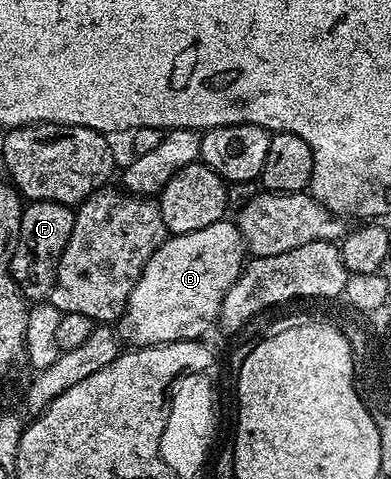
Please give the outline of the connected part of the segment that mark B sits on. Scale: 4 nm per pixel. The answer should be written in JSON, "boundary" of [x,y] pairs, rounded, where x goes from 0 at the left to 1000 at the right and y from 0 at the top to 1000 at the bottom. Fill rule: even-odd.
{"boundary":[[[573,457],[514,474],[514,482],[483,482],[430,493],[417,509],[391,524],[371,549],[366,570],[350,582],[340,608],[325,626],[325,695],[345,710],[348,722],[419,720],[435,712],[496,712],[527,706],[540,676],[560,668],[560,649],[586,599],[611,580],[627,551],[627,514],[609,468],[598,459]]]}

